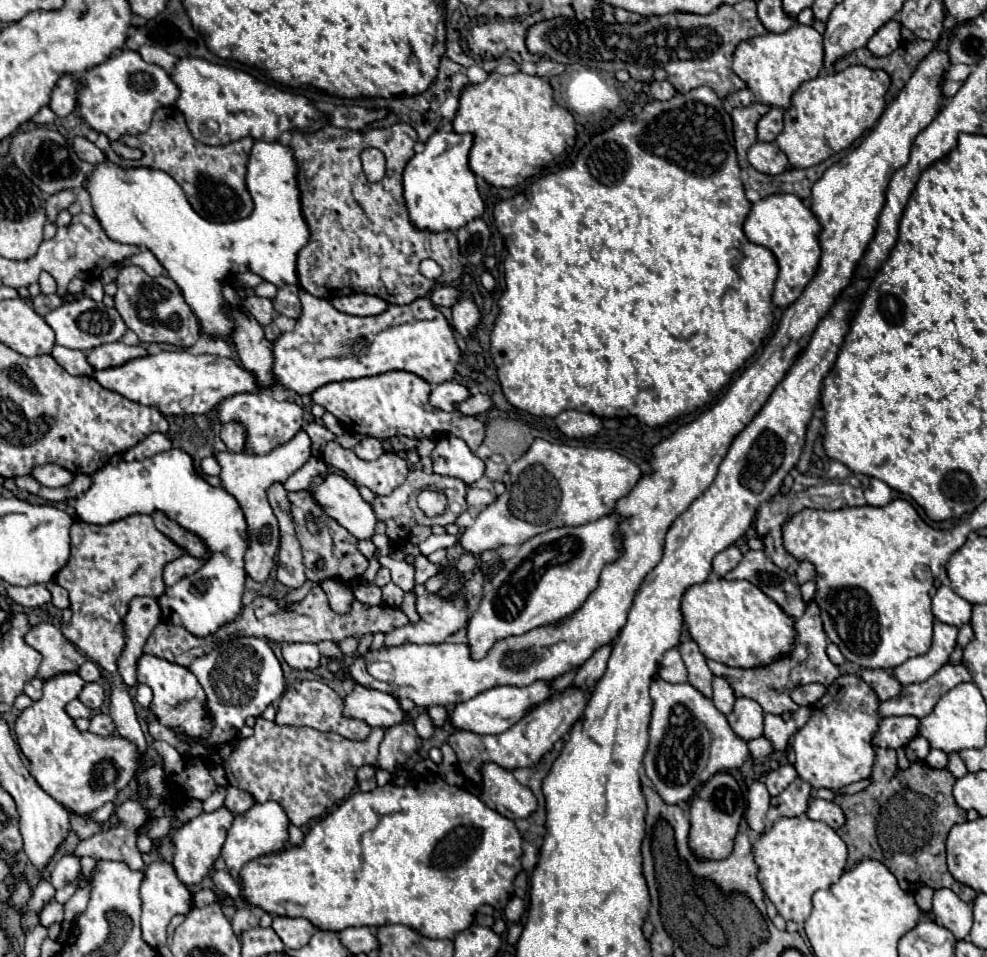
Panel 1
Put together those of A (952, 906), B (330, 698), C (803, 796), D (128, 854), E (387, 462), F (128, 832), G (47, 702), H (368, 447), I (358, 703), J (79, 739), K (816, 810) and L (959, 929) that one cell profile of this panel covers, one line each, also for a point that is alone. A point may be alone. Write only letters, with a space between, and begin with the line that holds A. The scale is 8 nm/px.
A L
B
C
D F
E
G J
H
I
K

